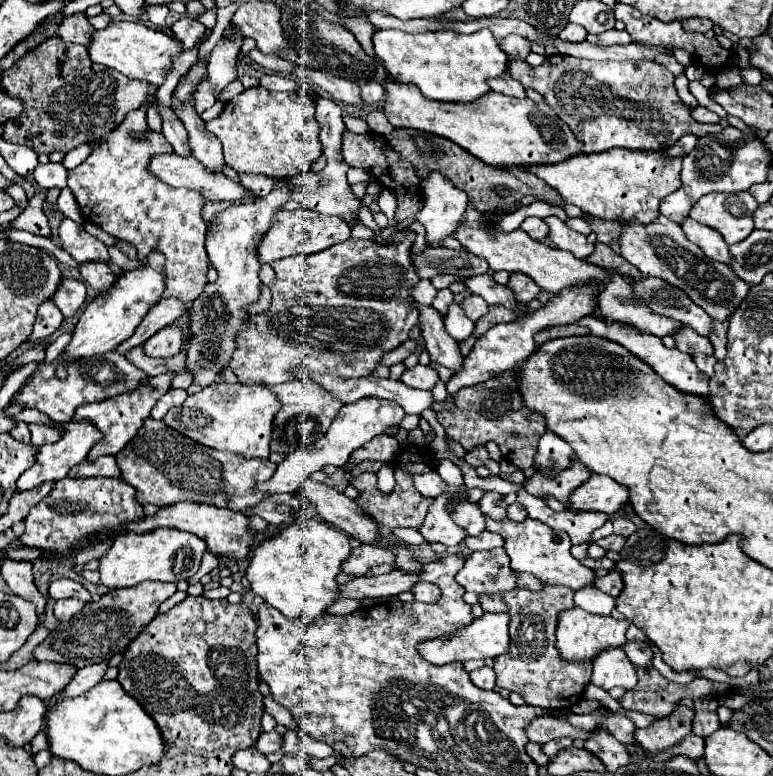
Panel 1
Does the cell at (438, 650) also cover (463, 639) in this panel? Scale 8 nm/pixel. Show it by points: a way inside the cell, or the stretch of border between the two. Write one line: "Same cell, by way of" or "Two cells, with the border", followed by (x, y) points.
Same cell, by way of (449, 648)

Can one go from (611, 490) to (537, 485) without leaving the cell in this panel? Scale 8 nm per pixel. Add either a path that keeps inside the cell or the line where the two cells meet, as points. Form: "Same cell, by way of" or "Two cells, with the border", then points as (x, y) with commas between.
Two cells, with the border (578, 512), (578, 509), (575, 509), (571, 505), (571, 493), (573, 493), (573, 491), (575, 491), (577, 487), (580, 487), (591, 475), (594, 474)

